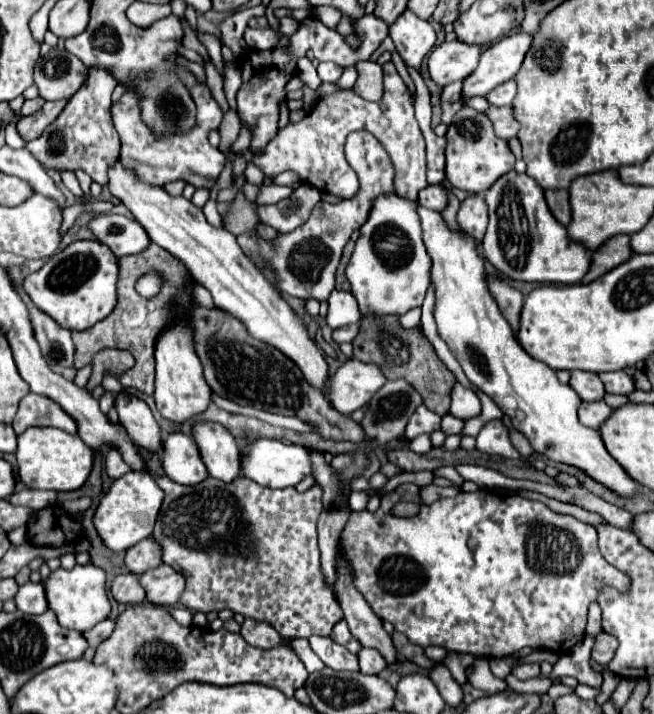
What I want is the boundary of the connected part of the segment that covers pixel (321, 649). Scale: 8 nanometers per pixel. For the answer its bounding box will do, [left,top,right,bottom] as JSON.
[309,637,359,671]

